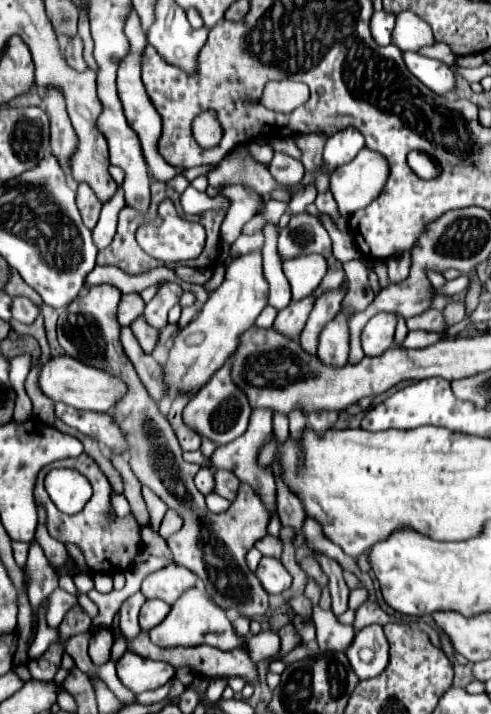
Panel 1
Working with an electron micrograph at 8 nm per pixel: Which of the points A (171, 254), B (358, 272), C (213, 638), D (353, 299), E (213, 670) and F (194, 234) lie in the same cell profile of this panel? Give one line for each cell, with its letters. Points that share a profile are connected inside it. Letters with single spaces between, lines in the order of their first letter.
A F
B D
C
E

